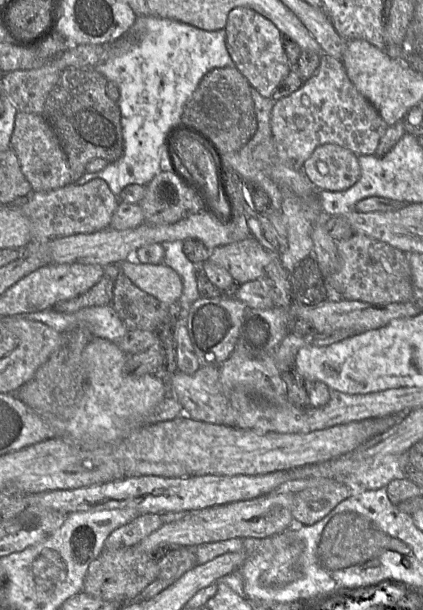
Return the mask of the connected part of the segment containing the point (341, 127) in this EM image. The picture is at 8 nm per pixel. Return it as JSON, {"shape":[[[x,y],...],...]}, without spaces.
{"shape":[[[324,53],[321,55],[320,66],[315,75],[304,81],[298,90],[274,103],[270,122],[271,138],[280,162],[295,170],[301,170],[312,152],[324,144],[337,144],[357,156],[373,155],[388,128],[376,108],[350,81],[341,60]]]}

